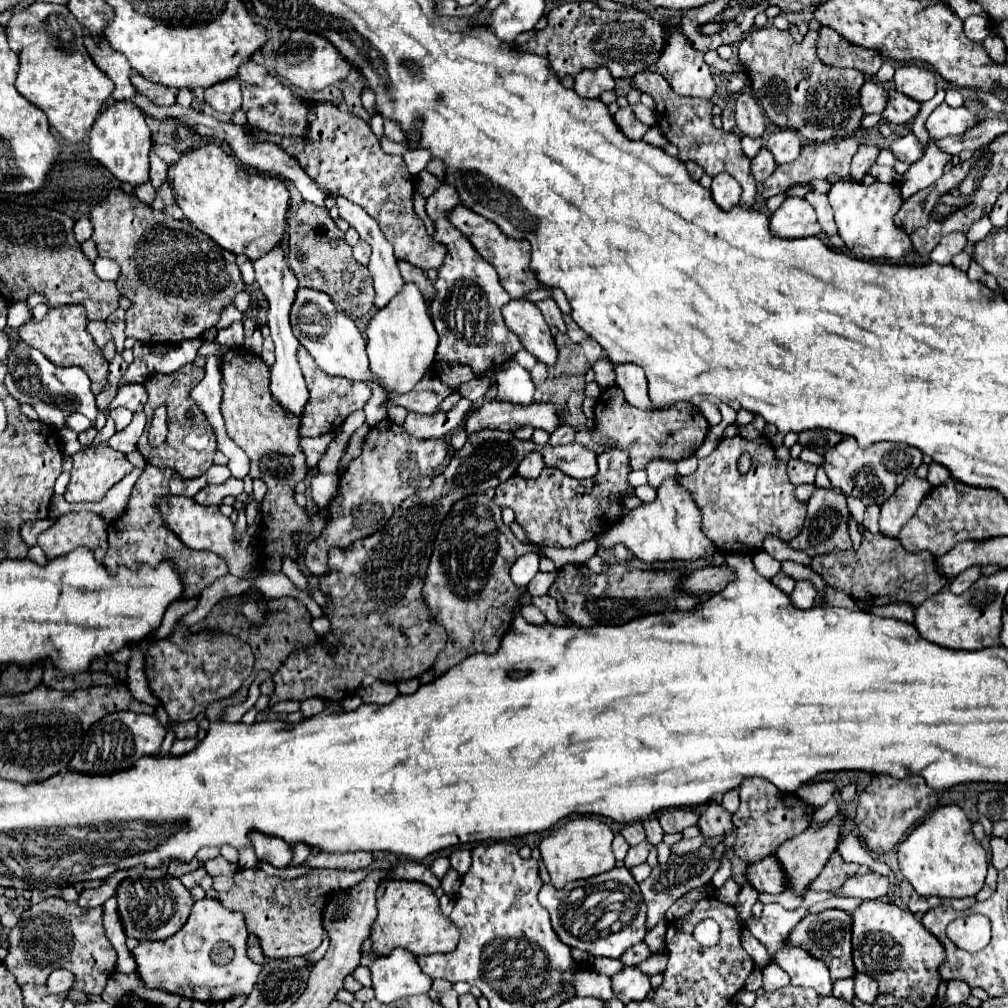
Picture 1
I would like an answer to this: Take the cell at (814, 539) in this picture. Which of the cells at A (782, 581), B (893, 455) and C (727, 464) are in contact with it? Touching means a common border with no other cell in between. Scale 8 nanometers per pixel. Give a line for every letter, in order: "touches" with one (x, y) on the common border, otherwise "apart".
A: apart
B: touches (840, 491)
C: touches (803, 524)

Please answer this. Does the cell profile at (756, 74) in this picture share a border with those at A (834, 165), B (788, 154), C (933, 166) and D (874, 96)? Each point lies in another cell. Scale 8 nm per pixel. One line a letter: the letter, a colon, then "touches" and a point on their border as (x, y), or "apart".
A: touches (830, 140)
B: touches (793, 130)
C: apart
D: touches (859, 98)

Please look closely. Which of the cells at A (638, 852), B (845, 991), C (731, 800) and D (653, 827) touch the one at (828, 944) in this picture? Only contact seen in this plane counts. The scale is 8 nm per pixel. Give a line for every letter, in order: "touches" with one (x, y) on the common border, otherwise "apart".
A: apart
B: touches (844, 978)
C: apart
D: apart

